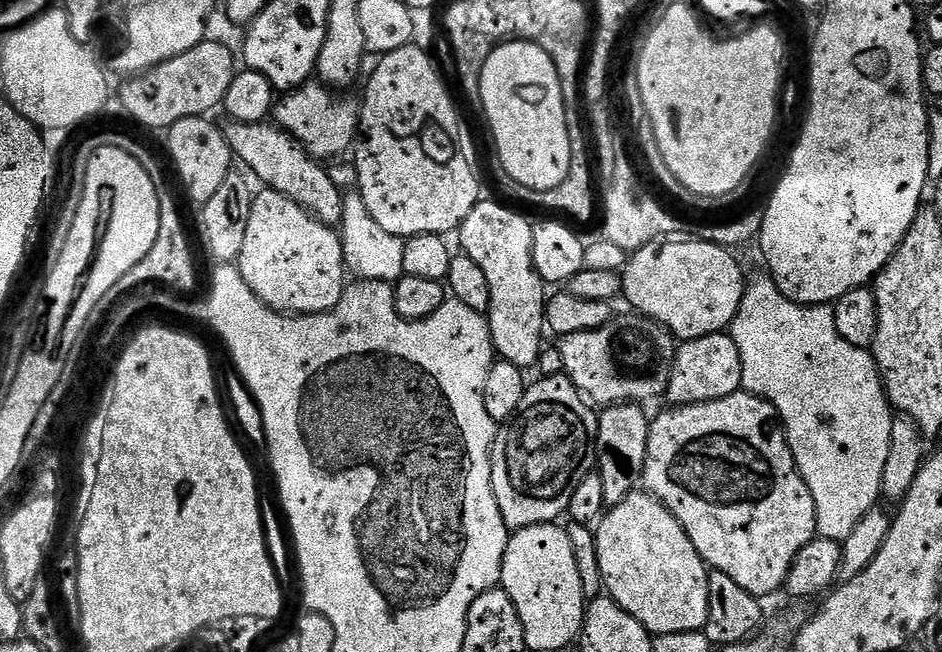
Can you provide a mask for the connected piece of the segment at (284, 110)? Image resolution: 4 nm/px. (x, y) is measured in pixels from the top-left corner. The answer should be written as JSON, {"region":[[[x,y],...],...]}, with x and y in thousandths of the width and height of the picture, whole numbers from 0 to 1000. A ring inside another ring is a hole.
{"region":[[[328,126],[305,143],[291,172],[296,195],[341,248],[364,241],[364,233],[375,225],[380,209],[379,155],[360,153],[357,147],[360,146],[354,144],[345,130]]]}

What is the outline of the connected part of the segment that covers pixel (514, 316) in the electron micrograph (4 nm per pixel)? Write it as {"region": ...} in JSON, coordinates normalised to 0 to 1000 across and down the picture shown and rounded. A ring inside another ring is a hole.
{"region":[[[517,304],[511,305],[495,328],[486,351],[492,391],[503,396],[504,405],[516,420],[516,434],[520,439],[520,469],[516,480],[518,505],[522,514],[522,532],[530,551],[541,555],[546,561],[557,567],[564,566],[573,551],[575,529],[579,526],[580,498],[577,495],[577,474],[580,471],[580,437],[567,408],[565,394],[565,347],[566,339],[559,337],[552,325],[538,319],[535,313],[525,313]]]}

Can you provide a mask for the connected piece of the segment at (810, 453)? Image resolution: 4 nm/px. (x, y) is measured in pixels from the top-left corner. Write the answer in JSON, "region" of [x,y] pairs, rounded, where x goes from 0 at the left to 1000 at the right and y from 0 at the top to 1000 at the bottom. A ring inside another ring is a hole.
{"region":[[[814,420],[808,423],[793,425],[788,463],[783,469],[783,482],[778,488],[775,498],[777,523],[783,531],[783,543],[788,549],[788,595],[791,601],[798,601],[815,613],[824,626],[828,637],[828,649],[832,652],[832,661],[837,666],[837,683],[845,704],[845,718],[849,730],[858,742],[860,758],[864,764],[866,778],[866,813],[869,821],[876,822],[878,828],[895,830],[911,807],[911,801],[925,779],[931,778],[936,756],[934,741],[936,739],[936,721],[941,715],[941,701],[945,698],[945,653],[949,643],[949,627],[943,617],[943,606],[938,603],[938,589],[934,584],[934,569],[930,564],[930,552],[925,538],[911,531],[902,531],[894,512],[890,512],[885,494],[885,471],[877,466],[848,466],[839,463],[830,445],[822,433],[822,426]]]}

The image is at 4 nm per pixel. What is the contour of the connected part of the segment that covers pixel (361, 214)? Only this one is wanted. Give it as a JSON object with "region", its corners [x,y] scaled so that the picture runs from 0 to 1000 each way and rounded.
{"region":[[[366,293],[363,310],[363,334],[359,345],[366,413],[379,428],[419,434],[428,423],[428,387],[430,363],[414,359],[397,340],[389,310],[384,310],[381,293]]]}

